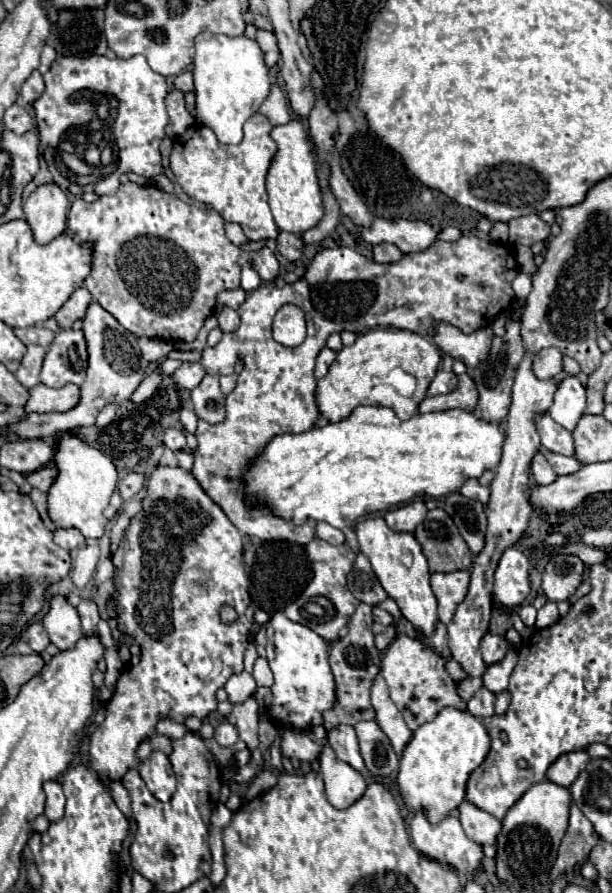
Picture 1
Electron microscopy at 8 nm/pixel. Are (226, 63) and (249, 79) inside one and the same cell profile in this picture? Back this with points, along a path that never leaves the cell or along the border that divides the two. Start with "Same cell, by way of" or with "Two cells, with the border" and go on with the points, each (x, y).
Same cell, by way of (238, 73)

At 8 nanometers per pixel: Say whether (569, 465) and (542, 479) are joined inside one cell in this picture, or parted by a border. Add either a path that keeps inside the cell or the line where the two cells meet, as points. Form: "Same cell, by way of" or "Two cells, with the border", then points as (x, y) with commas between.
Two cells, with the border (539, 452), (541, 452), (545, 456), (545, 459), (551, 464), (551, 467), (555, 470), (555, 473), (558, 476)

